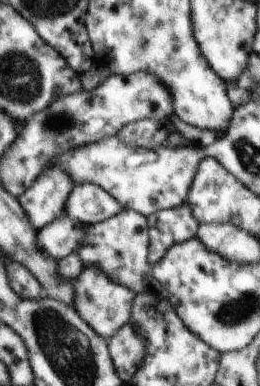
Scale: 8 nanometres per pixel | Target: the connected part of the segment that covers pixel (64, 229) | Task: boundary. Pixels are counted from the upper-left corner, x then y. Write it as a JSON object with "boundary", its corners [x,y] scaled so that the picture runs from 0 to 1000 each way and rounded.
{"boundary":[[[277,565],[215,567],[150,596],[150,645],[215,676],[254,668],[327,619],[319,585],[323,580]]]}

